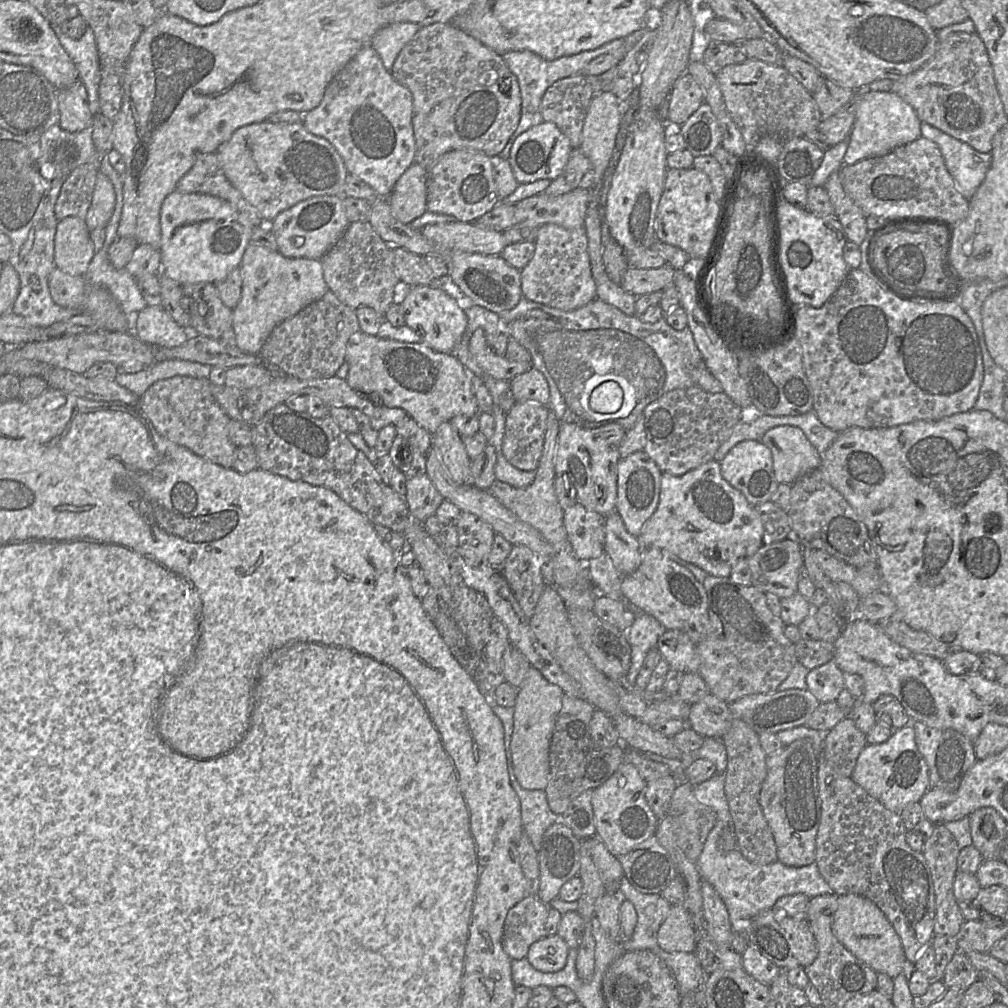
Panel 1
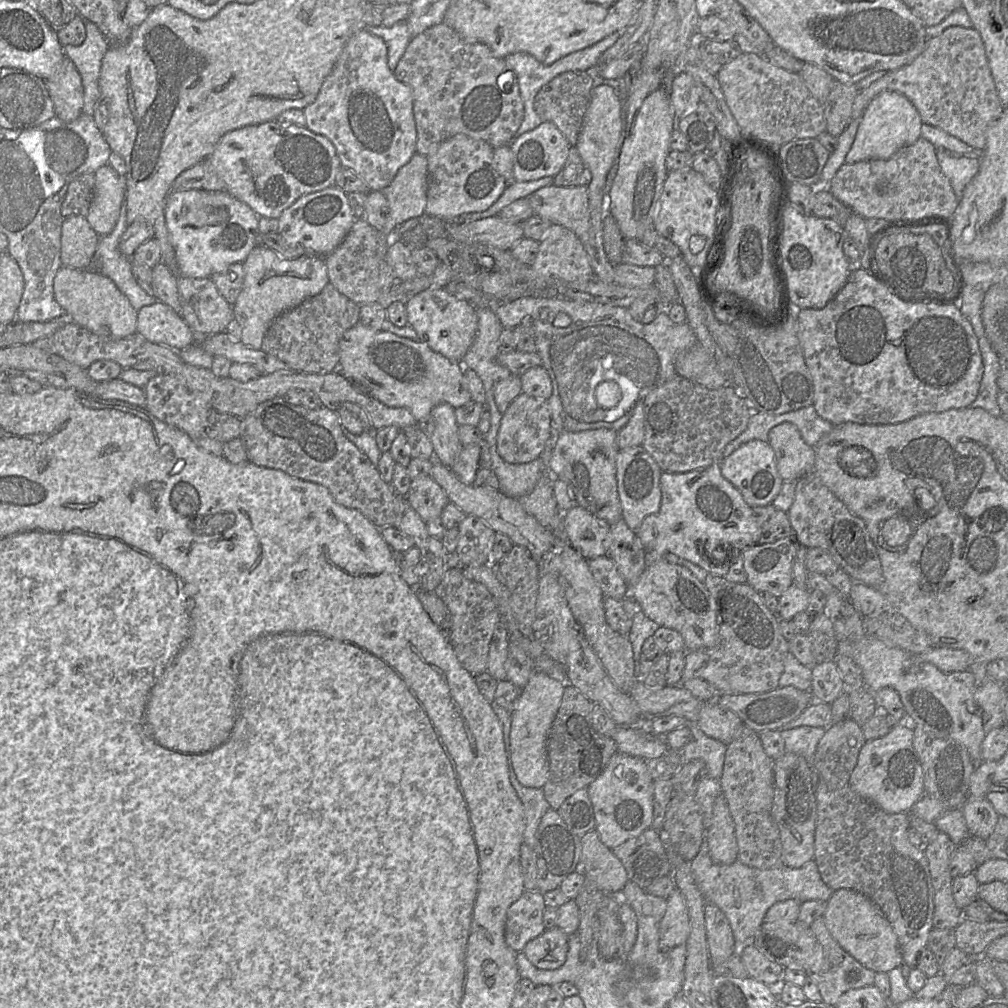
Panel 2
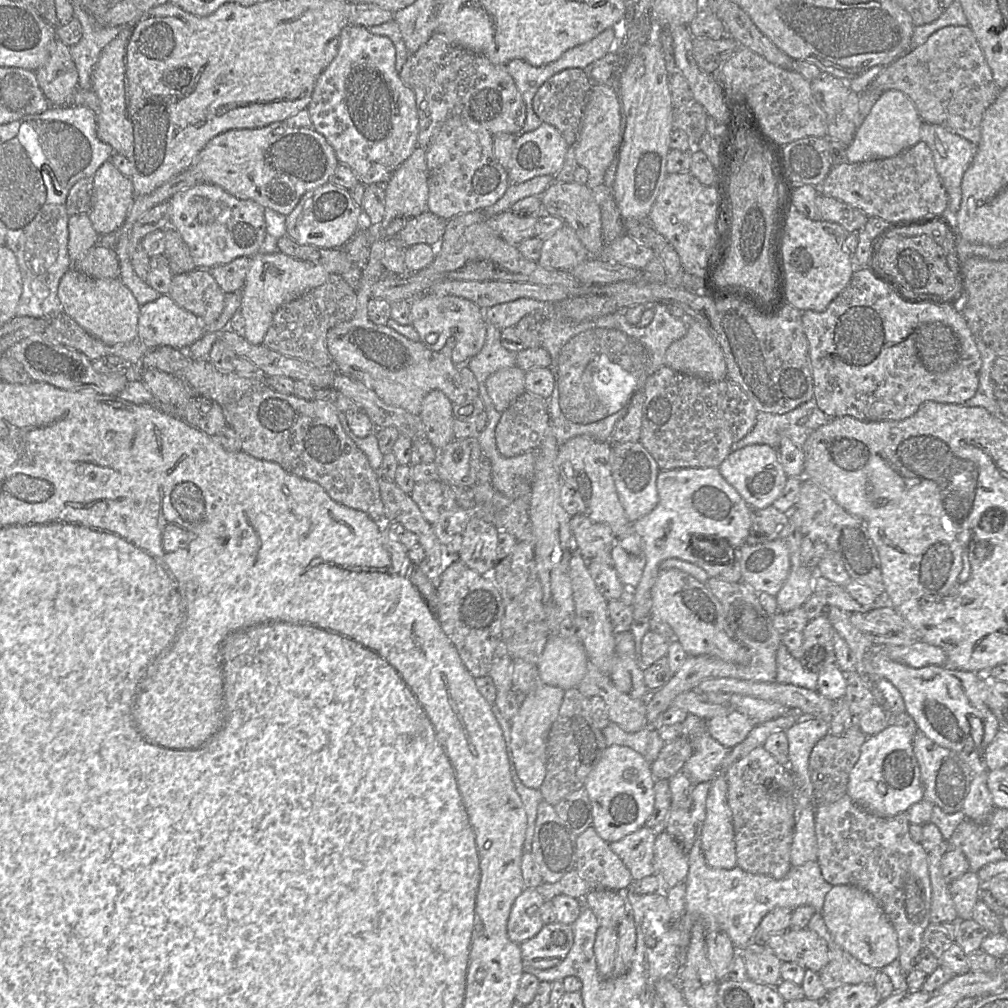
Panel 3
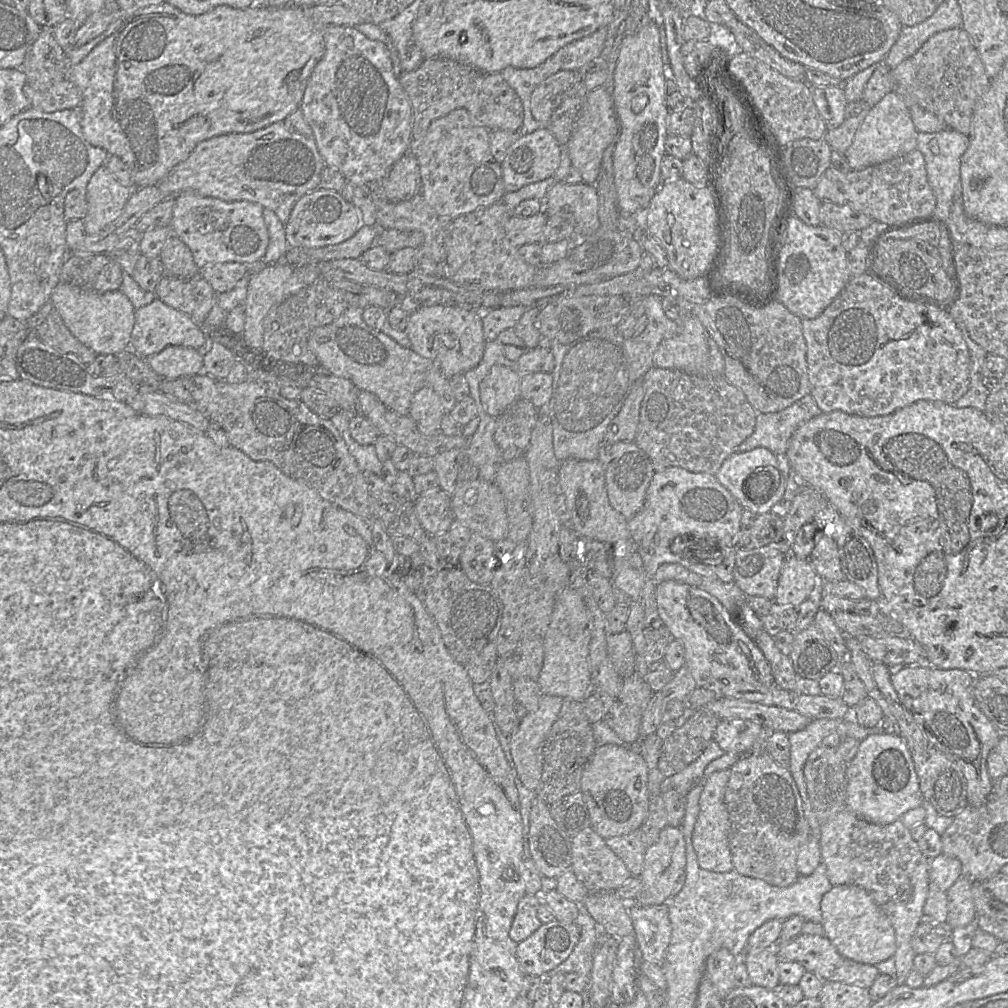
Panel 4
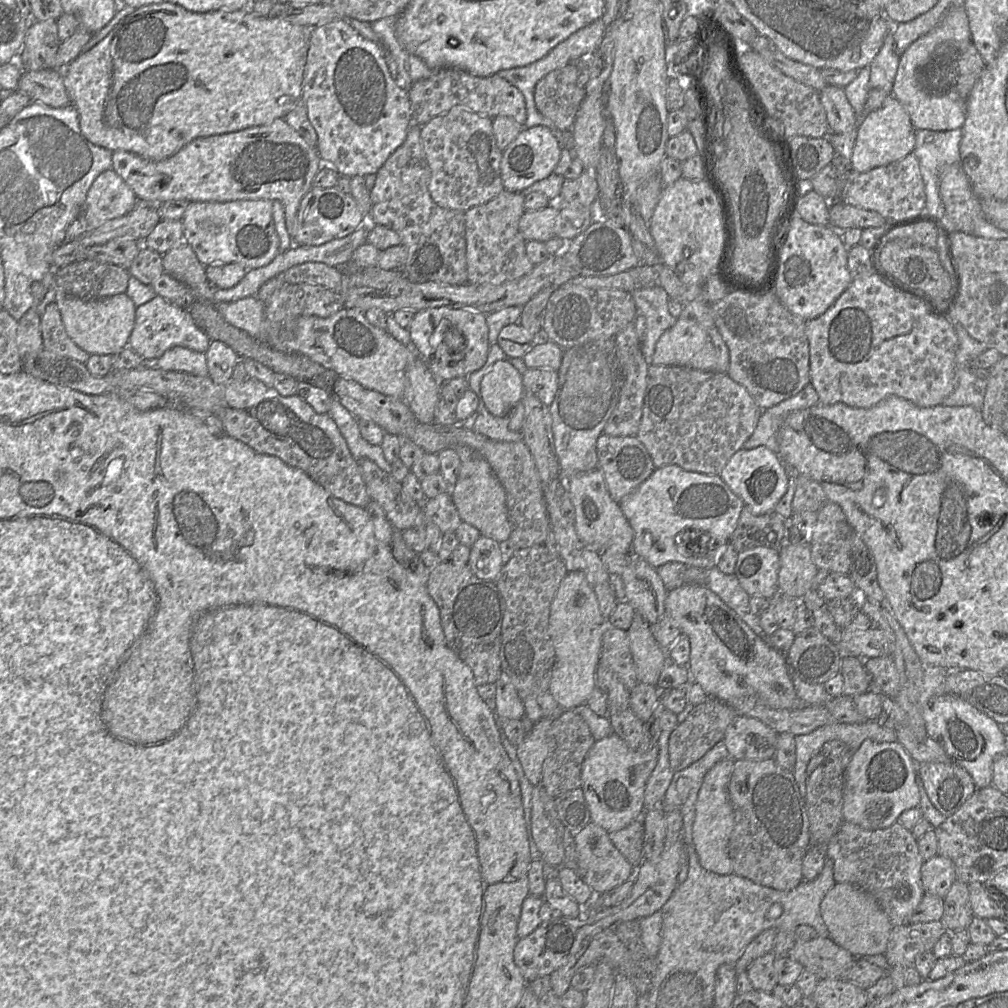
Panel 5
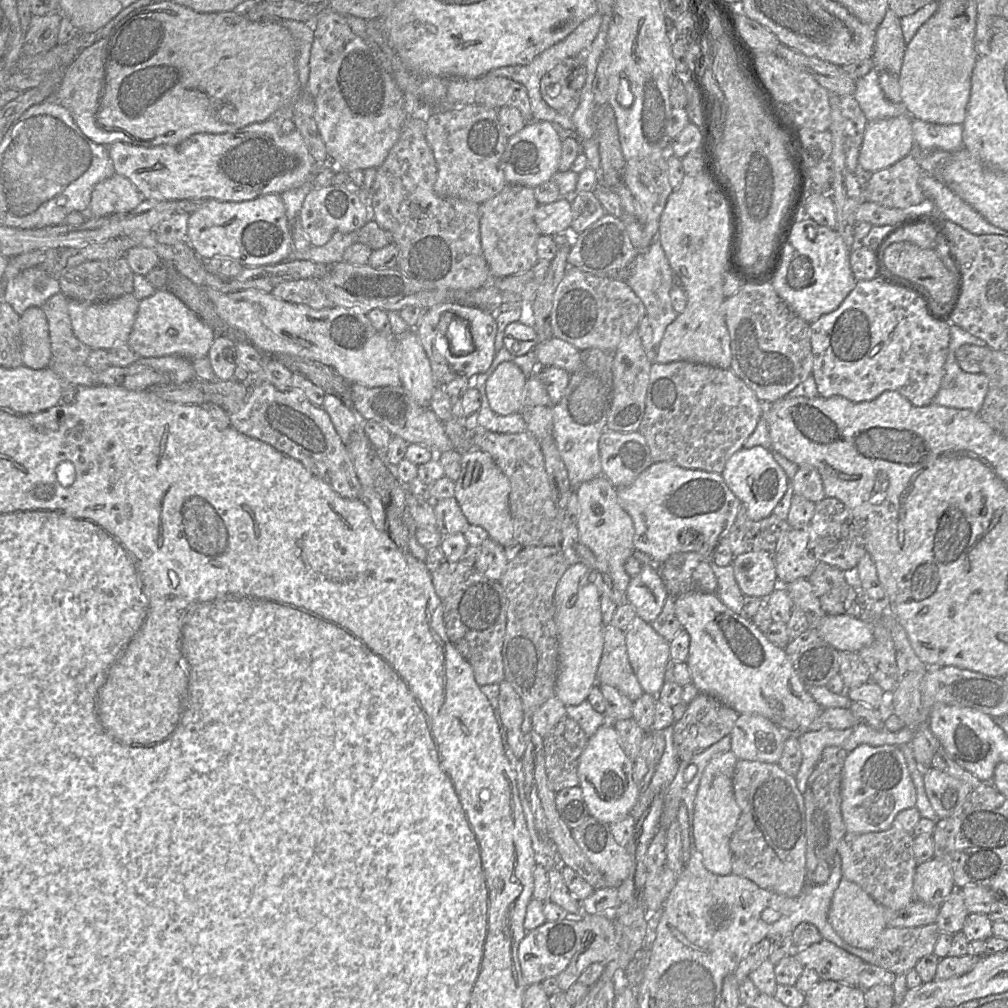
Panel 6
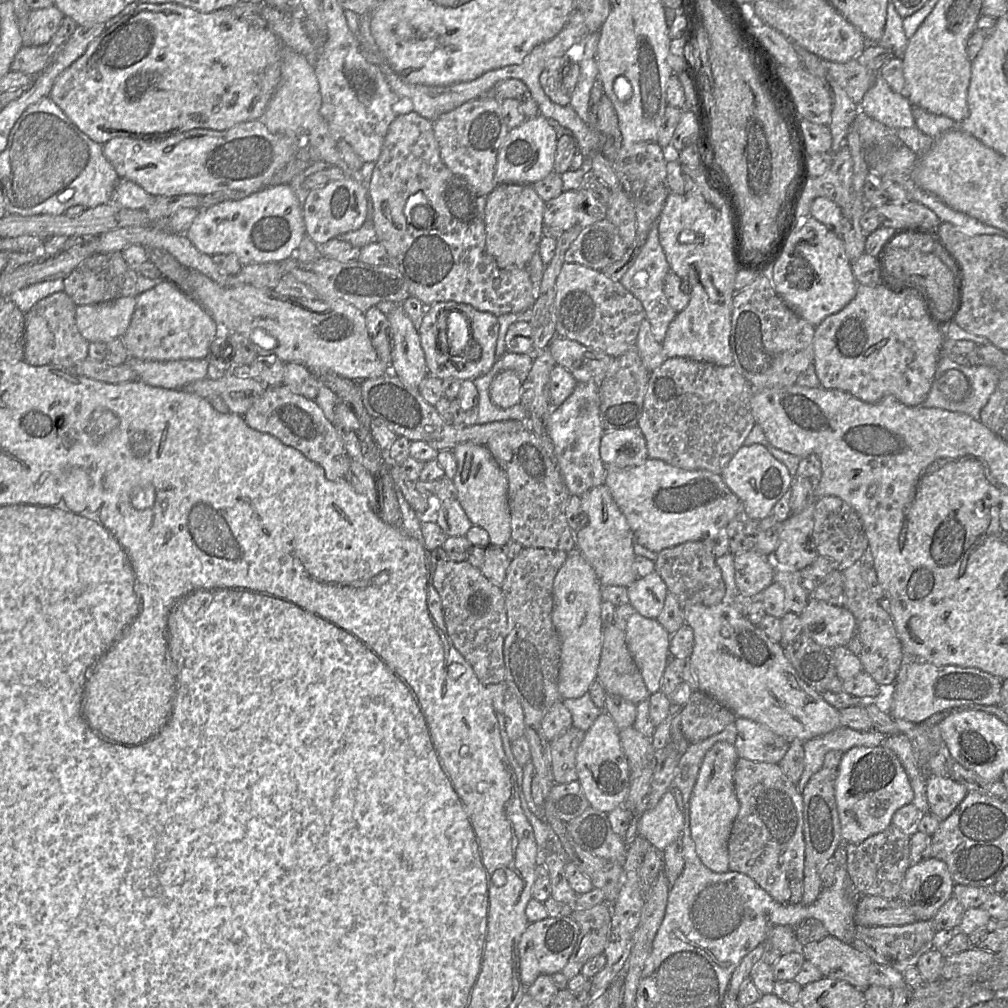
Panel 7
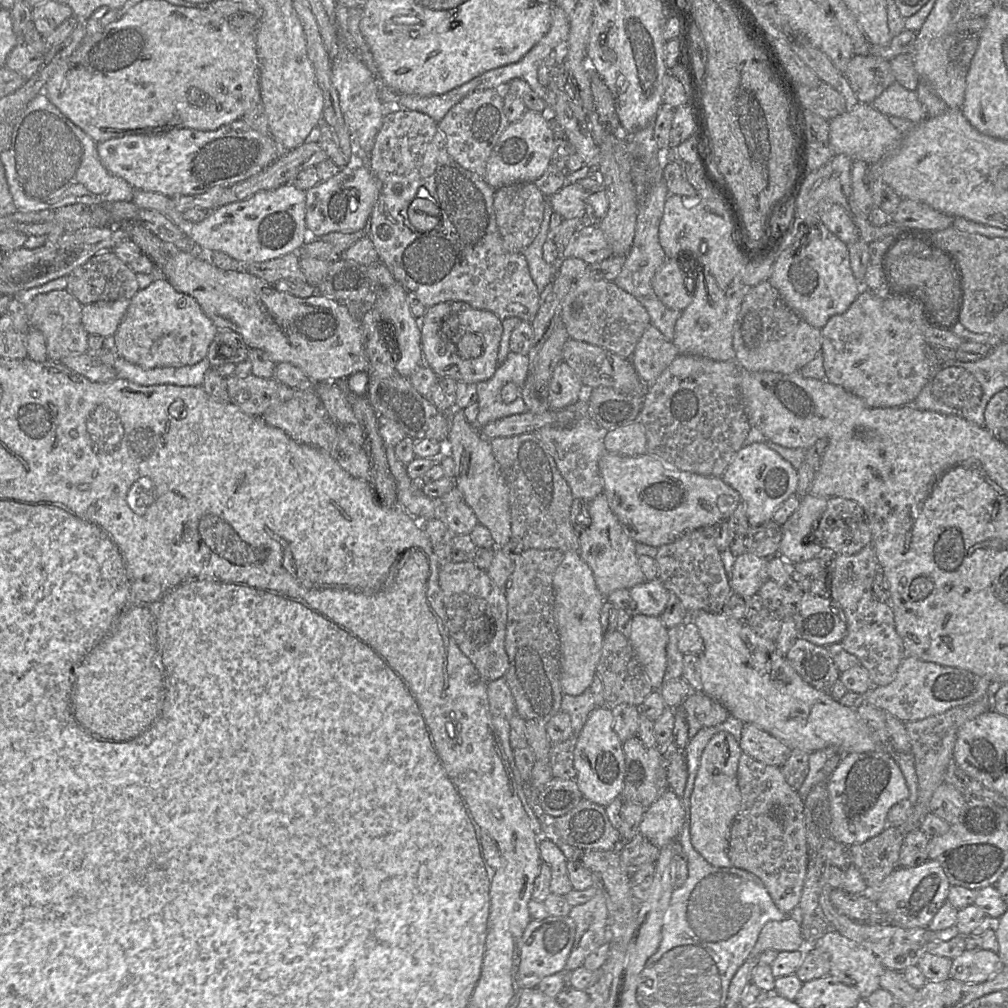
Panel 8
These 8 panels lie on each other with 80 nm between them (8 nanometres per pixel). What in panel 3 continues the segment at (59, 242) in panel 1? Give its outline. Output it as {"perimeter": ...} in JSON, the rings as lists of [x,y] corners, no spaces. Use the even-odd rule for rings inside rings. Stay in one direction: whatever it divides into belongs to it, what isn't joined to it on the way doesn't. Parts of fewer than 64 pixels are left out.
{"perimeter":[[[87,213],[69,216],[68,255],[72,262],[83,256],[99,242],[100,235],[92,227]]]}

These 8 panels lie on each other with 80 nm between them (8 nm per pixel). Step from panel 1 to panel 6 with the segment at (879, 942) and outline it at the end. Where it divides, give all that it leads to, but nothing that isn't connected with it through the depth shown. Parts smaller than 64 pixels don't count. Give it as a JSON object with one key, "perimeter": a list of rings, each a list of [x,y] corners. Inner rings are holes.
{"perimeter":[[[841,878],[828,913],[828,920],[835,932],[849,945],[871,950],[879,934],[887,927],[883,907],[870,897],[859,885]]]}

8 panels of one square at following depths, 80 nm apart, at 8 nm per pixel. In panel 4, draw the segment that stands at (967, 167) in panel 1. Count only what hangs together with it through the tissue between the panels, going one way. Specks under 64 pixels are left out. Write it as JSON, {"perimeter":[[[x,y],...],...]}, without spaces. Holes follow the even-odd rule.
{"perimeter":[[[950,128],[939,132],[917,132],[917,147],[924,156],[928,183],[934,194],[936,205],[933,215],[946,221],[951,210],[953,197],[960,193],[961,157],[969,146],[969,137]]]}

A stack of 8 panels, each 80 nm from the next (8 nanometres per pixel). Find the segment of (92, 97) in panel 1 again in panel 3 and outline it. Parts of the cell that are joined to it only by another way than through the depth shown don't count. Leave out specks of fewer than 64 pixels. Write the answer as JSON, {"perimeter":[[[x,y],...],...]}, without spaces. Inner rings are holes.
{"perimeter":[[[77,4],[74,6],[74,16],[79,19],[82,26],[80,41],[69,46],[78,72],[78,88],[92,90],[92,72],[102,49],[122,31],[125,25],[103,26]]]}

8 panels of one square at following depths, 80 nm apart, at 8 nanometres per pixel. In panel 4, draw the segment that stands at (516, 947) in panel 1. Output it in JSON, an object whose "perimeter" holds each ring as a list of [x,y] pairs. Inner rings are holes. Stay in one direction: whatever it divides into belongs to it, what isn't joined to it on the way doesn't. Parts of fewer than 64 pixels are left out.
{"perimeter":[[[526,894],[518,903],[510,937],[516,943],[527,939],[542,924],[537,916],[539,906],[543,903],[542,895]]]}

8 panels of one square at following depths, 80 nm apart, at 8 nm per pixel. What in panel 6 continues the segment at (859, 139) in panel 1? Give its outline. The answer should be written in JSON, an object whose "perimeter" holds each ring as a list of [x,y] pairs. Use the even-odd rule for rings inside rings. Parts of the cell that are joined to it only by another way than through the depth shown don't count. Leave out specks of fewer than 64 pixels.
{"perimeter":[[[909,114],[870,121],[859,148],[858,166],[876,172],[907,156],[913,147],[912,117]]]}

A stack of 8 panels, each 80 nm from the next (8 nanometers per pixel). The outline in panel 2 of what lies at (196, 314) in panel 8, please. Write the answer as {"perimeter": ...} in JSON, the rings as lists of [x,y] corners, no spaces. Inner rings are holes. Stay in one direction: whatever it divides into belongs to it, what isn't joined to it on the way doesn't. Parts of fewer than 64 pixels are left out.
{"perimeter":[[[158,300],[137,311],[137,332],[177,352],[196,343],[198,337],[180,314]]]}

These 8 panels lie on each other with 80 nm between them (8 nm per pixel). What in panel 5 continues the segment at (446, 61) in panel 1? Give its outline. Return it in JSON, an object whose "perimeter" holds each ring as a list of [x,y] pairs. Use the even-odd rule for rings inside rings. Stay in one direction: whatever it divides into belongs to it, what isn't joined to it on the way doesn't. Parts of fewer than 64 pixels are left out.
{"perimeter":[[[441,68],[424,79],[414,82],[407,90],[413,123],[423,126],[432,118],[444,114],[453,107],[467,107],[483,117],[512,117],[521,126],[527,118],[523,94],[500,76],[478,77],[456,68]]]}

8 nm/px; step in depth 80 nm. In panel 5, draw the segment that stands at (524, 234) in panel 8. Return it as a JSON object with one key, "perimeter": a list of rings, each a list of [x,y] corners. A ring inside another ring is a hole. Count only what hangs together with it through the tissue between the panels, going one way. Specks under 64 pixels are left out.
{"perimeter":[[[504,189],[487,203],[472,207],[464,212],[468,284],[499,285],[519,279],[532,271],[535,265],[526,254],[526,240],[519,231],[519,221],[525,213],[524,198],[522,193]]]}

